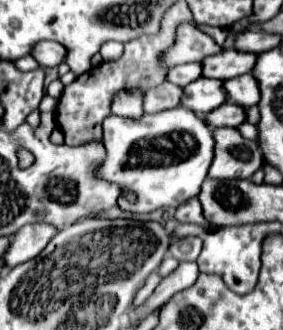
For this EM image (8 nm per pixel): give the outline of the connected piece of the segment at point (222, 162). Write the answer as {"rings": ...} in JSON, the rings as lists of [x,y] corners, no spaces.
{"rings":[[[213,129],[215,159],[207,177],[211,179],[249,179],[263,165],[255,141],[243,139],[237,129]]]}

